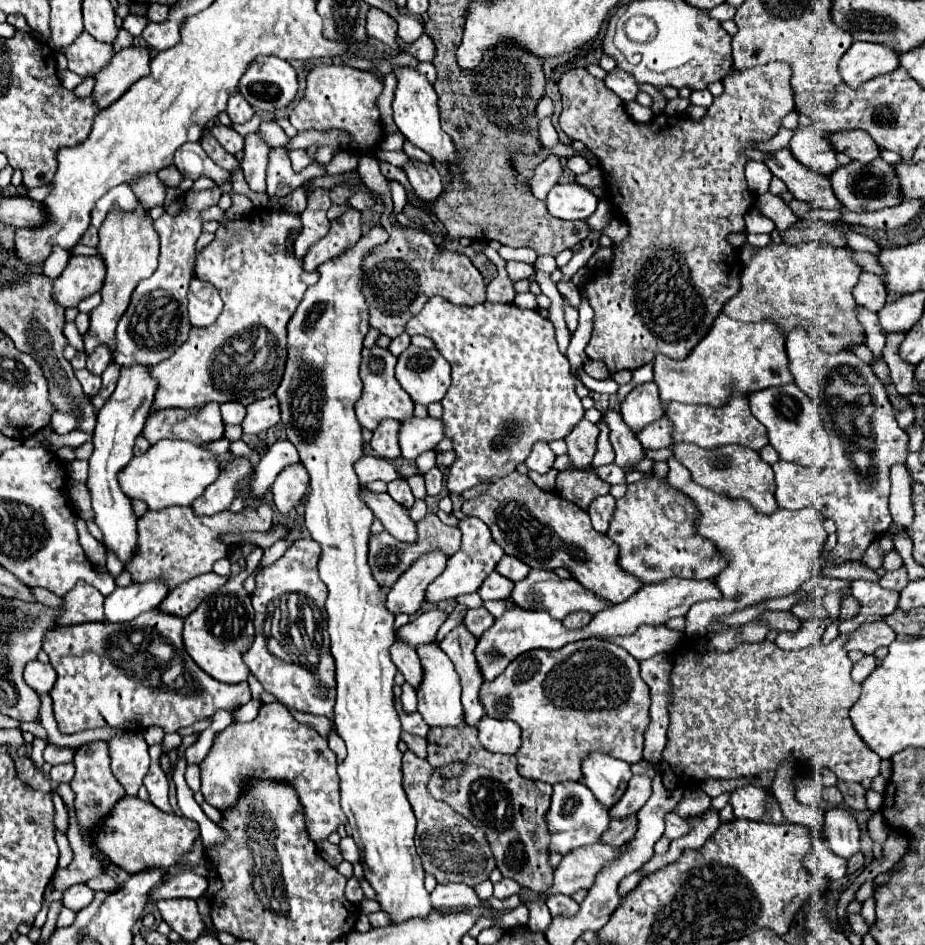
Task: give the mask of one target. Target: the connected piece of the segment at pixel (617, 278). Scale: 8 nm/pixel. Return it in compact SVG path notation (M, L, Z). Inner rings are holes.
M774 61L774 63L762 65L762 67L744 69L744 71L738 71L736 75L724 77L724 81L722 81L724 83L724 93L714 99L714 103L708 107L704 119L692 121L686 115L660 113L650 123L636 123L626 113L626 109L622 105L622 99L618 99L618 95L614 95L614 91L604 87L604 81L592 77L584 69L570 69L570 71L566 71L562 75L562 79L558 83L560 93L562 93L562 105L564 105L562 115L560 115L560 127L572 141L582 141L600 159L600 167L604 167L602 173L606 173L604 175L606 199L610 199L610 203L614 203L620 209L618 215L626 217L626 223L630 227L630 239L626 239L620 245L614 245L614 261L612 261L610 269L608 267L598 269L600 273L590 275L588 285L586 285L586 293L588 293L590 305L594 309L594 329L592 329L590 343L586 347L586 355L590 359L606 363L610 373L616 373L616 371L622 371L622 369L634 371L634 369L638 369L638 367L642 367L646 363L652 363L656 355L666 355L670 359L686 359L686 355L690 355L690 351L702 341L704 329L710 331L712 321L718 317L718 313L722 311L724 303L738 293L742 263L740 263L740 259L736 259L736 249L726 241L726 237L732 231L744 231L746 229L744 213L752 207L752 201L754 201L754 197L752 197L752 193L750 193L750 189L746 185L746 179L744 179L744 167L750 161L744 151L756 149L754 143L770 141L780 129L780 119L784 115L788 115L790 111L794 111L794 91L790 87L790 79L792 79L792 71L790 71L790 65L786 65L784 61Z

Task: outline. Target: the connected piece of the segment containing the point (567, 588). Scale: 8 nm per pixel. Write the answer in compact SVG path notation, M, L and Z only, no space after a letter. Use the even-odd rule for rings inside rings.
M532 569L526 579L514 585L512 597L518 607L528 611L548 611L556 621L562 621L566 615L576 611L586 611L590 615L596 615L608 607L614 607L612 601L598 597L590 589L582 587L576 579L560 579L554 571L538 571L538 569Z

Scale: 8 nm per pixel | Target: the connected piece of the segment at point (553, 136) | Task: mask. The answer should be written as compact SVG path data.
M546 117L546 119L540 121L540 141L548 149L552 149L552 147L556 147L560 143L558 133L556 133L556 129L552 125L552 117Z

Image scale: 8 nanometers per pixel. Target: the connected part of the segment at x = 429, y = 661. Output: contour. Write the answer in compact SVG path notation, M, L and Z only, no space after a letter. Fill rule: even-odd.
M430 643L426 647L418 647L416 651L422 659L422 667L426 669L426 679L422 681L422 687L416 689L418 693L418 713L424 717L424 721L430 727L460 727L466 725L464 721L464 707L460 701L460 679L454 671L452 661L444 655L444 651Z

